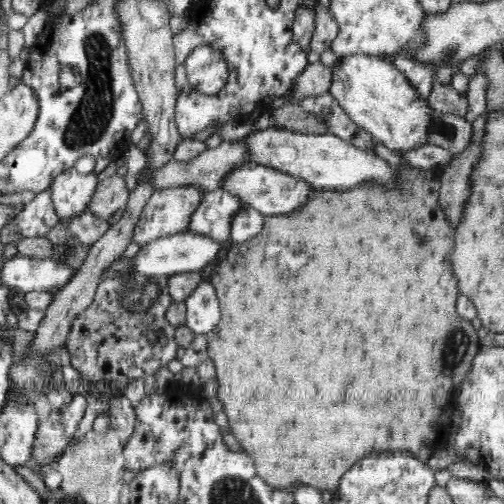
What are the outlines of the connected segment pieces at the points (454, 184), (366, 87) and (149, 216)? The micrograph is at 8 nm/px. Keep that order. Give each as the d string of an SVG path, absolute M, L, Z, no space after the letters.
M486 114L475 118L472 122L472 142L466 146L466 151L458 155L453 155L452 162L446 164L446 166L440 170L441 188L438 205L440 205L442 213L446 215L446 219L448 223L450 223L451 228L456 228L463 220L465 216L465 205L469 197L473 194L474 181L471 180L471 177L474 176L474 168L477 167L478 160L482 157L482 148L485 147L486 118L488 118Z
M368 55L340 57L339 62L333 67L330 95L340 103L340 107L354 121L354 124L371 134L372 138L386 148L394 152L408 152L424 144L428 145L430 126L434 124L432 107L428 107L426 99L422 100L418 90L406 79L406 75L386 58Z
M197 186L164 188L164 190L154 192L146 204L136 228L134 228L133 242L140 245L140 247L144 247L146 244L158 240L158 238L163 238L163 236L186 232L195 209L204 199L205 192L202 188L197 188Z

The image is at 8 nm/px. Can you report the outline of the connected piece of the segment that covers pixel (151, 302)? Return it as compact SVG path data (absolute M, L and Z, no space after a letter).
M130 269L127 273L106 277L98 285L98 302L94 302L90 310L84 310L72 322L66 341L71 365L82 375L82 379L96 383L102 379L116 382L120 392L132 379L144 379L156 374L160 366L167 366L170 360L176 358L176 350L179 347L174 339L175 328L167 320L167 311L173 301L168 292L167 276L156 278Z

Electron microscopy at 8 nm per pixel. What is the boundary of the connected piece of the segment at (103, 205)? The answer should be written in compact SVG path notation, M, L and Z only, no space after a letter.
M114 173L114 176L99 181L88 210L97 218L108 222L117 210L126 208L128 198L129 191L125 178Z

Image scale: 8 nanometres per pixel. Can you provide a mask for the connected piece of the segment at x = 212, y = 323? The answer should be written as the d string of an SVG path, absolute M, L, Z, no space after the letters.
M202 280L184 303L186 325L196 335L205 335L221 323L220 303L211 282Z

